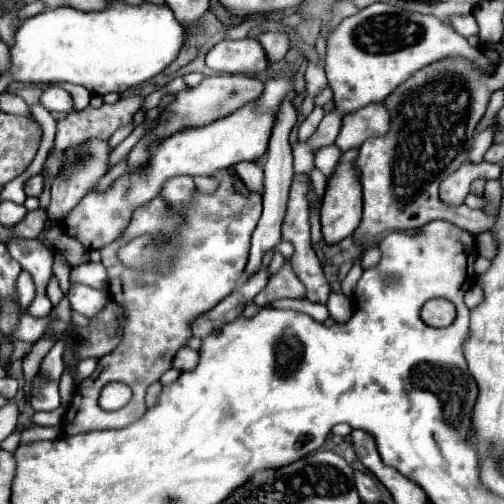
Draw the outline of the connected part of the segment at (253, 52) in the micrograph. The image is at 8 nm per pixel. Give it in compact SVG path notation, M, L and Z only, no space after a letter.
M244 38L244 40L222 40L206 54L206 66L214 72L224 74L258 74L268 68L268 58L264 58L264 50L258 40Z

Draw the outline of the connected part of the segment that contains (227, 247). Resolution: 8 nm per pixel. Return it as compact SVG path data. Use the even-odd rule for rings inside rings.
M220 170L216 178L220 180L220 188L214 194L196 192L192 206L184 214L170 214L162 198L154 198L146 206L136 208L122 236L100 250L111 299L126 308L126 326L120 346L112 354L102 356L96 372L78 384L74 400L64 416L64 432L68 436L88 430L124 428L136 422L146 410L146 388L168 368L172 368L174 354L192 336L192 320L216 306L234 290L236 280L244 272L248 260L250 236L262 214L262 198L260 194L250 192L230 170ZM142 234L164 234L178 238L178 256L170 274L138 272L120 264L116 258L118 248L122 248L130 238ZM114 380L128 384L134 396L124 408L106 412L98 406L96 398L100 396L102 388Z

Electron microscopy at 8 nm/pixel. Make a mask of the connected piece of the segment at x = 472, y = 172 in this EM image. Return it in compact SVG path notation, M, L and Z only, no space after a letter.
M464 162L454 174L450 174L444 182L440 182L440 200L446 204L454 204L454 206L462 204L466 194L470 192L472 180L476 180L476 178L494 180L494 178L500 178L500 174L502 174L500 164Z

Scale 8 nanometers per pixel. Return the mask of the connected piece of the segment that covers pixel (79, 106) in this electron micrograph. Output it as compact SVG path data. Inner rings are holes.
M62 84L62 88L64 88L66 92L70 92L70 96L72 96L72 100L74 100L74 108L76 108L76 110L84 110L84 108L90 104L90 98L92 98L92 94L90 94L88 90L84 90L82 86Z

